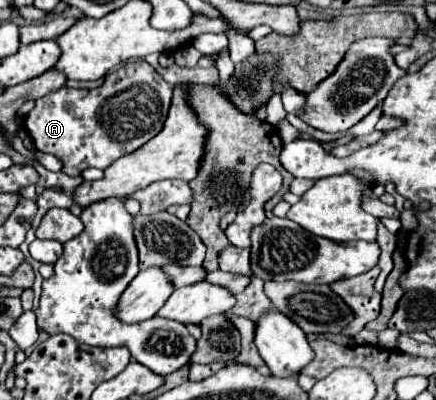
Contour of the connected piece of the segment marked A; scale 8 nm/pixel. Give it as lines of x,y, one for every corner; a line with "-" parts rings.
131,61
121,65
117,71
105,75
105,81
97,89
69,89
61,87
55,93
49,93
35,101
33,111
23,119
23,127
29,131
35,149
41,153
51,153
63,163
65,175
81,175
83,169
97,167
107,169
115,159
133,153
149,139
153,139
167,119
171,105
173,87
145,61

